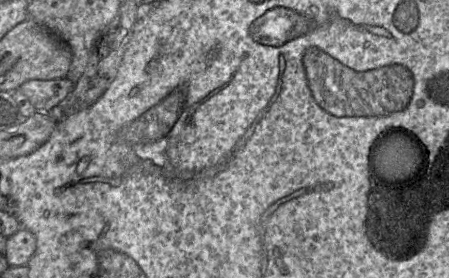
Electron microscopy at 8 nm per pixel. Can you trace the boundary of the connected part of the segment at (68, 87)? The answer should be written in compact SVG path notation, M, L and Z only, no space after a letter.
M67 79L30 80L24 82L17 90L33 105L36 112L54 112L67 98L75 84Z

